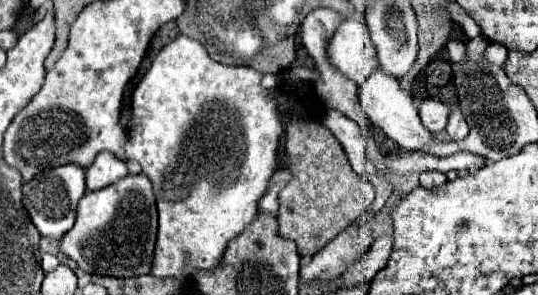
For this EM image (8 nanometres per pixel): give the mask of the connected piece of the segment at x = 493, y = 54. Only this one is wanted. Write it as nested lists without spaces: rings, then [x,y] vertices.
[[[490,42],[488,48],[484,50],[484,58],[490,64],[496,64],[496,66],[504,66],[506,56],[508,56],[508,48],[506,46],[500,46],[500,44],[494,44],[494,42]]]

